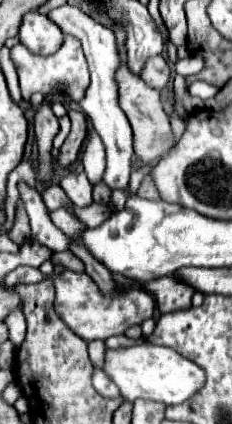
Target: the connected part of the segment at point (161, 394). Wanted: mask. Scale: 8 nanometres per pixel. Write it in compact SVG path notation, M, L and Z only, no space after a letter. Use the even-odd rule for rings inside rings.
M134 345L120 349L106 349L102 371L118 385L120 395L126 401L150 399L166 405L178 405L190 399L204 383L204 371L194 361L178 355L170 347L158 345Z

